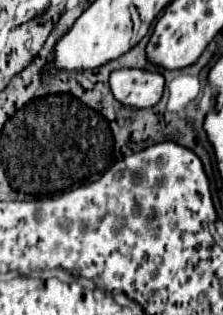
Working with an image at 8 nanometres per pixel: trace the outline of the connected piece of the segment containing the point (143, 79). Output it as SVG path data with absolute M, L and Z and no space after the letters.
M123 68L123 70L111 72L109 84L111 84L113 96L121 104L135 106L135 108L149 108L161 100L165 78L159 72Z

